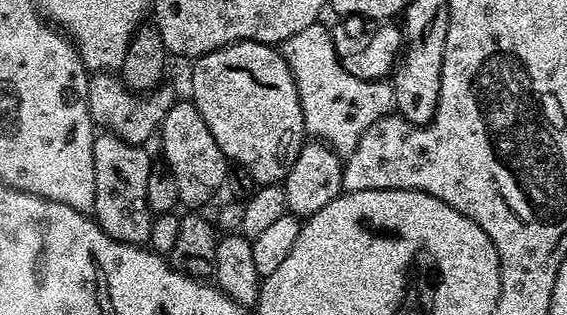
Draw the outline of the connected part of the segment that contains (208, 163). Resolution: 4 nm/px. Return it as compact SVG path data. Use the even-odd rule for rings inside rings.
M176 101L160 124L159 138L160 136L161 146L166 160L164 163L175 180L180 203L183 206L189 206L187 208L199 208L195 206L205 203L219 188L222 189L224 187L229 171L228 159L222 149L219 148L219 145L217 145L217 141L213 138L213 134L211 134L207 123L205 123L203 116L201 116L192 101Z

